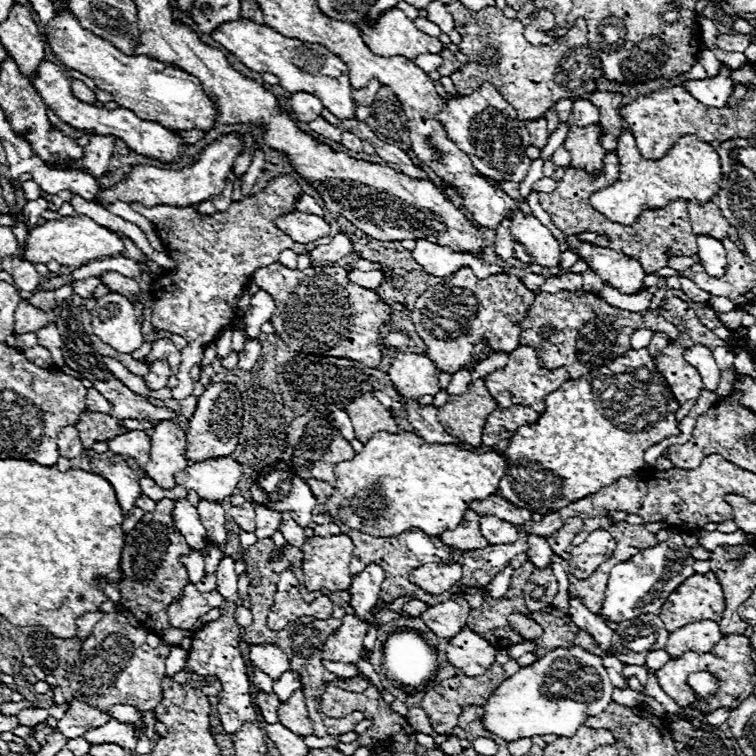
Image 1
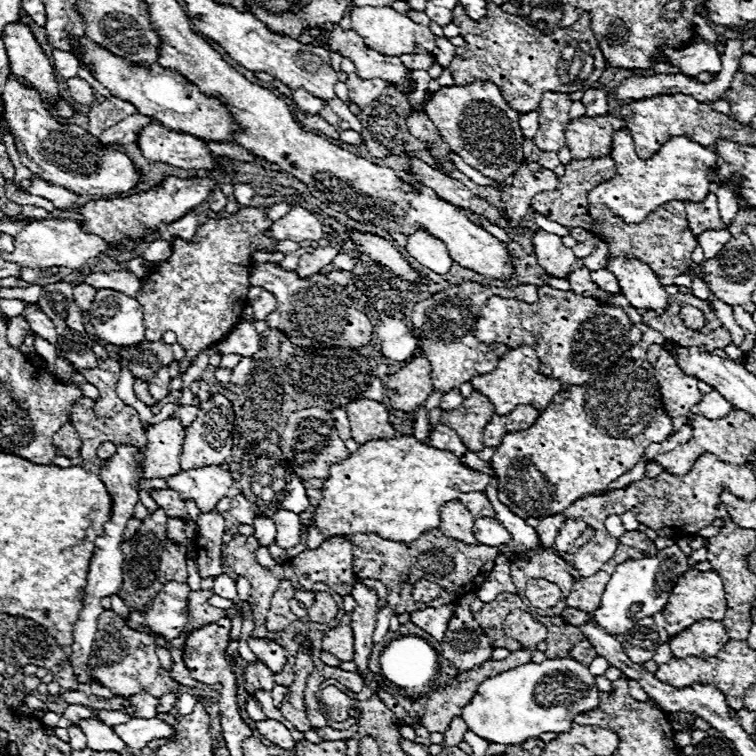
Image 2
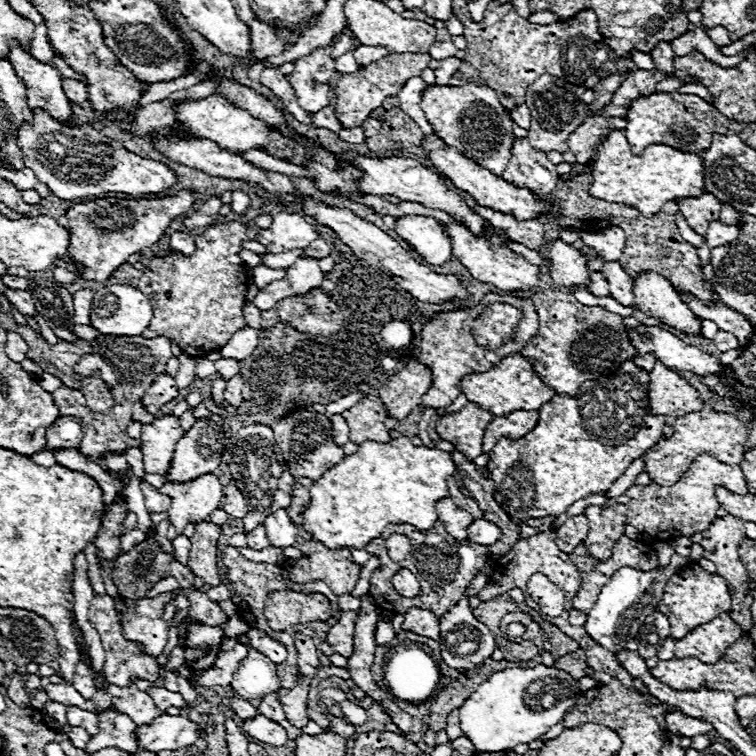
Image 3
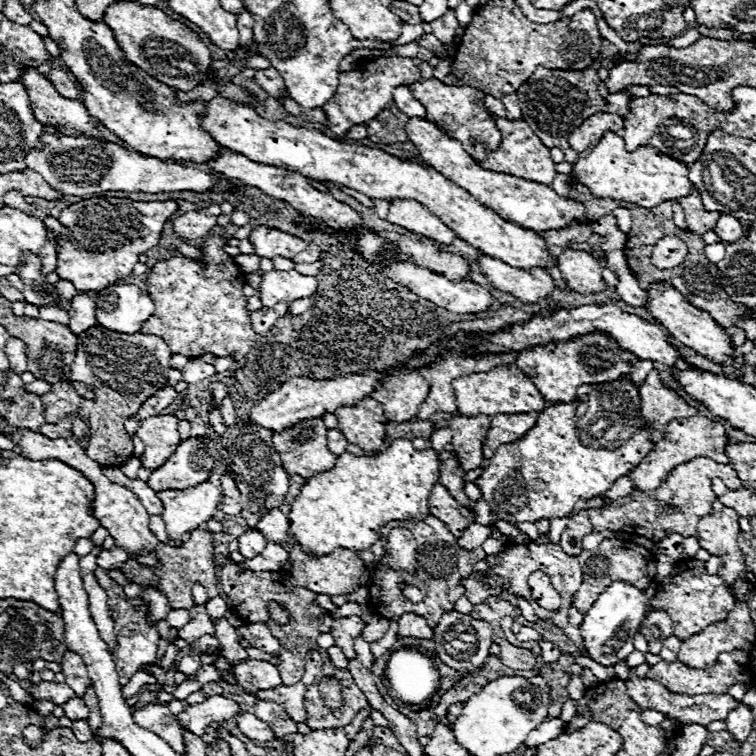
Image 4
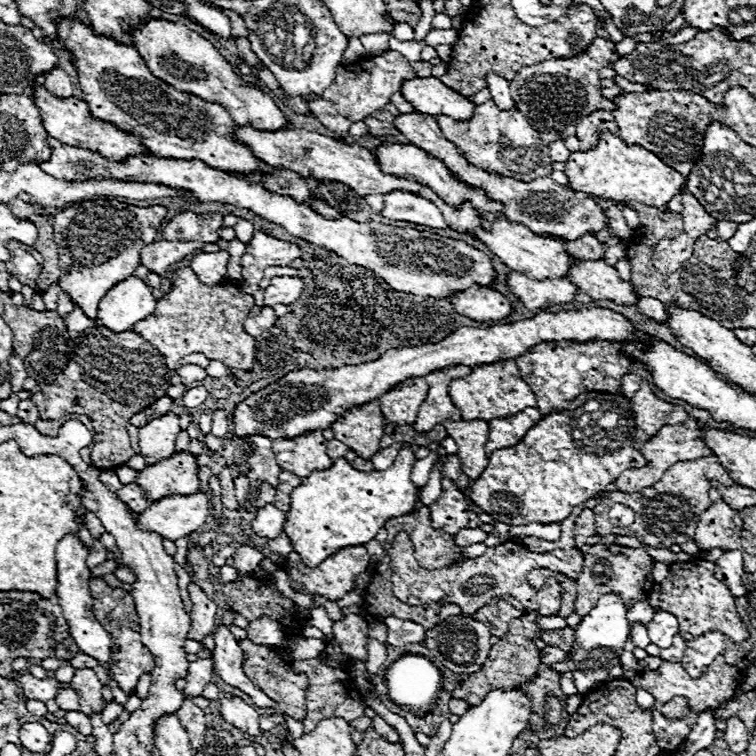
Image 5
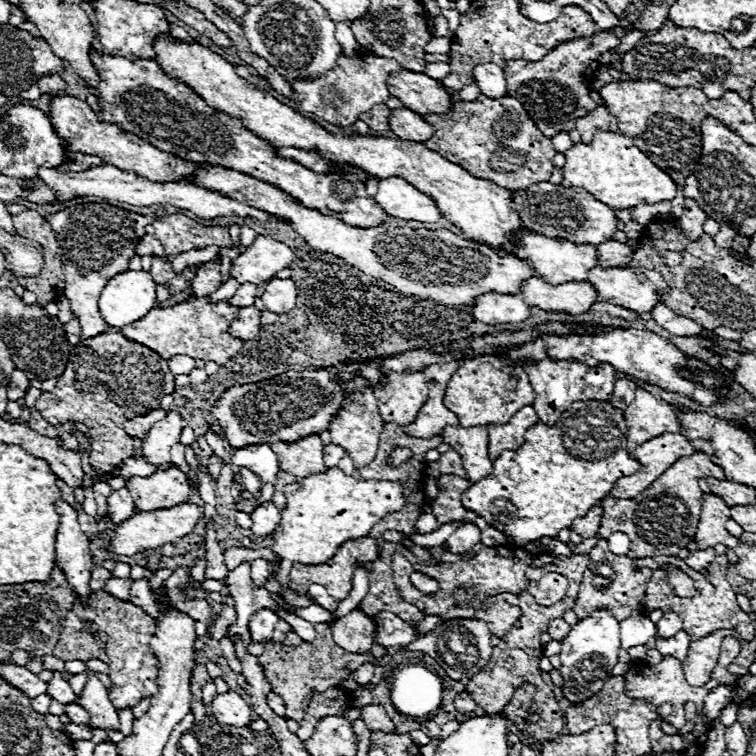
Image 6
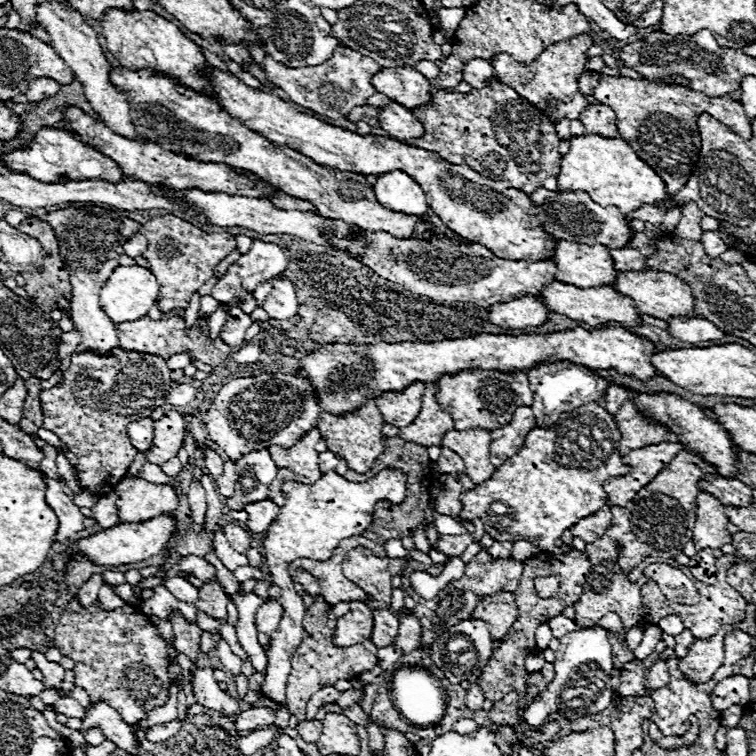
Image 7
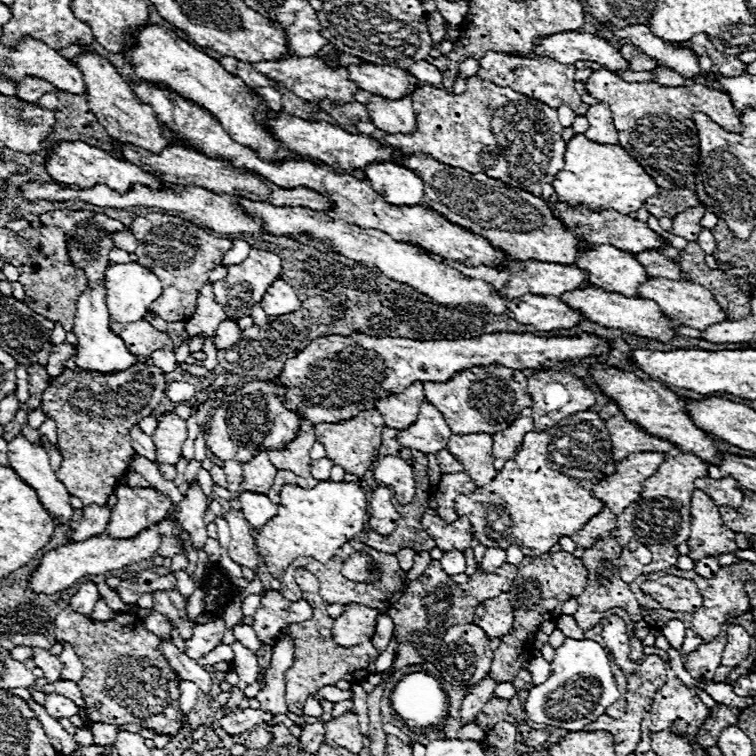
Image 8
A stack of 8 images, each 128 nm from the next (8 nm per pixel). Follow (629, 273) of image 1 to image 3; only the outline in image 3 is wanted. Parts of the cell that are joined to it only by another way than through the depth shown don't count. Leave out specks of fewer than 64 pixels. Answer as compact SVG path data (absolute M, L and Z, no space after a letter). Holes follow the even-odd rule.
M642 272L632 284L634 306L652 318L688 334L700 334L700 320L696 314L680 300L674 286L656 272Z

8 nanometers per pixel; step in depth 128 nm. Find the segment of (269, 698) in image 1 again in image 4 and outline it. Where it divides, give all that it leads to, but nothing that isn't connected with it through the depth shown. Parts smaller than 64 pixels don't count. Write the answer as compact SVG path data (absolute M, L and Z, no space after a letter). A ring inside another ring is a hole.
M212 696L208 700L204 700L202 704L190 706L188 710L176 714L180 726L184 730L190 730L196 736L202 736L206 726L210 722L220 722L220 720L228 720L234 718L236 714L240 714L242 708L238 702L228 700L224 696Z

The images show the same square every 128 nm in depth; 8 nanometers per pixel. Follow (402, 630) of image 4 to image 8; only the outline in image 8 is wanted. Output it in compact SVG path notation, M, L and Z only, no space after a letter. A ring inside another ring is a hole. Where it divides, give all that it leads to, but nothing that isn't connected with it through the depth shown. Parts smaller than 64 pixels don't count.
M380 612L378 618L376 618L376 630L374 630L374 636L372 636L372 644L376 650L386 650L388 644L390 644L390 638L392 638L392 632L394 632L394 622L392 618L386 614L386 612Z

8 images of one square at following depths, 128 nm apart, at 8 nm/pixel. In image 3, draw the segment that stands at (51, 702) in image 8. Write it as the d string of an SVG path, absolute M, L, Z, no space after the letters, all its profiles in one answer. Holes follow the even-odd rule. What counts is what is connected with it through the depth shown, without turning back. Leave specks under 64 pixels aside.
M72 728L70 732L68 732L68 738L72 740L72 744L76 746L76 748L86 748L86 744L88 744L88 740L90 740L90 736L88 736L88 732L86 730L82 730L82 728Z

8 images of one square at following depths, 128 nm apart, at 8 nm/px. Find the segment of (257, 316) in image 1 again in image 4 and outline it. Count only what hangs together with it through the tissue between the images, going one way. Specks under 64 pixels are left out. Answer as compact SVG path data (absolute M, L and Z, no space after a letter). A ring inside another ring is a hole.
M240 254L240 256L234 256L234 262L240 264L240 268L244 272L254 272L254 270L260 270L260 258L256 254ZM295 269L290 272L264 272L260 274L262 284L260 284L260 300L266 308L272 308L274 304L288 300L300 300L300 298L308 298L316 292L318 288L318 280L314 276L304 276Z

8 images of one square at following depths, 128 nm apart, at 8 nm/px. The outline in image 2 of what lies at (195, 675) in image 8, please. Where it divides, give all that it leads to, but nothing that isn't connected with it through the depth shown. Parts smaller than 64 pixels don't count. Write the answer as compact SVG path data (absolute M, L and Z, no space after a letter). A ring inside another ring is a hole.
M268 718L268 720L262 720L262 722L256 722L256 730L258 730L264 738L268 738L270 742L274 742L278 748L294 750L294 746L296 746L290 730L288 730L282 722L278 722L278 720Z

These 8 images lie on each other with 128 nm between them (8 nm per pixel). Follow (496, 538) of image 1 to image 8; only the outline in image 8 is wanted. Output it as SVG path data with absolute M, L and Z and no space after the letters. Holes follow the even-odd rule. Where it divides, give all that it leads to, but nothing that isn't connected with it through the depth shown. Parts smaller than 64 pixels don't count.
M426 510L422 516L422 528L434 538L436 548L442 552L450 550L466 550L472 540L472 524L468 518L458 518L452 524L446 524L438 514L432 510Z

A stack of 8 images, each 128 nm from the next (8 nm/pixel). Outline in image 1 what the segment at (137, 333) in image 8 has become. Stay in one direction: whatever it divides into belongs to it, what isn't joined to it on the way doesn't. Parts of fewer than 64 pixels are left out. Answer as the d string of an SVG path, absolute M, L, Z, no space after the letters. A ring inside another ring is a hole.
M278 176L272 178L268 182L268 186L264 190L260 190L258 194L252 194L248 198L242 198L238 202L234 202L230 206L230 210L226 212L214 212L214 214L200 214L198 206L186 206L186 208L174 208L174 206L138 206L138 204L130 204L132 210L136 210L138 214L142 214L144 218L148 218L164 248L166 254L176 260L176 264L180 266L178 272L164 272L160 278L156 278L152 282L152 324L158 328L164 328L172 334L178 334L182 338L188 340L188 346L182 350L182 364L180 364L180 372L178 376L178 384L172 388L172 396L176 400L186 398L188 394L192 394L192 378L190 378L190 368L196 362L202 362L202 354L200 354L200 346L210 344L224 326L228 326L234 318L236 318L236 298L242 294L242 286L246 286L246 282L252 280L254 270L258 270L258 266L268 266L270 262L278 262L278 256L282 250L286 248L294 248L294 240L286 234L282 234L282 230L276 228L276 220L282 214L288 214L290 210L296 210L296 198L304 194L300 184L292 178L292 176Z

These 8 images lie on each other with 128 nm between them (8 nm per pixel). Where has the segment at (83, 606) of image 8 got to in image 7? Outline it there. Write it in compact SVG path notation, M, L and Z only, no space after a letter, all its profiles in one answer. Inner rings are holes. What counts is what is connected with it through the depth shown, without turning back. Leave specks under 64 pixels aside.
M92 574L90 580L82 584L82 588L78 592L78 598L80 598L82 606L90 606L90 604L94 604L98 600L98 590L100 590L102 584L104 584L102 574Z

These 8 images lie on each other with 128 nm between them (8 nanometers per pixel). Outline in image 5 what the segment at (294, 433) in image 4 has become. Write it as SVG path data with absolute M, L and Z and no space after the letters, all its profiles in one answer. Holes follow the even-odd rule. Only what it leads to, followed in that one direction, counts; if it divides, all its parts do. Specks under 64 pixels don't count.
M312 430L298 438L276 438L272 440L272 448L282 470L306 478L314 470L326 470L332 466L332 460L326 454L326 442L322 430Z

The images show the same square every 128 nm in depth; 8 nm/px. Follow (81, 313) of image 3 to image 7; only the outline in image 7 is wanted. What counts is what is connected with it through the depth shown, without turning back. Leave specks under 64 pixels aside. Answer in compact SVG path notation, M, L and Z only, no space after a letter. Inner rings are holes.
M78 330L64 332L62 338L60 338L60 346L58 346L60 358L68 358L70 354L74 354L76 348L78 348L78 344L80 344L80 334L78 334Z

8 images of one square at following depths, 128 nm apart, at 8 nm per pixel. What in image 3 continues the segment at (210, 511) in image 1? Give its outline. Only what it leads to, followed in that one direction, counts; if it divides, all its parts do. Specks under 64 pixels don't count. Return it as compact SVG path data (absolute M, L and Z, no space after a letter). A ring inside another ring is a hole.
M200 522L196 526L194 536L190 538L190 542L192 542L192 548L190 548L192 574L202 578L202 582L208 586L220 584L220 574L218 574L218 566L216 566L220 532L222 532L222 528L218 524Z

